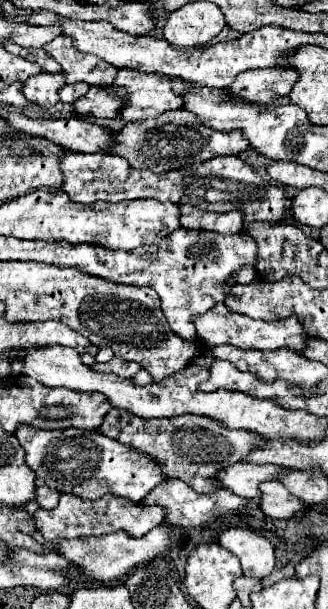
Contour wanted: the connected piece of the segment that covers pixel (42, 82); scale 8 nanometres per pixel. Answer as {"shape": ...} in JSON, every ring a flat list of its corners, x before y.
{"shape":[[40,73,40,75,34,75,32,79,24,81,22,91,30,103,46,109,60,101,58,91,64,85,66,85,66,79,62,73]]}

